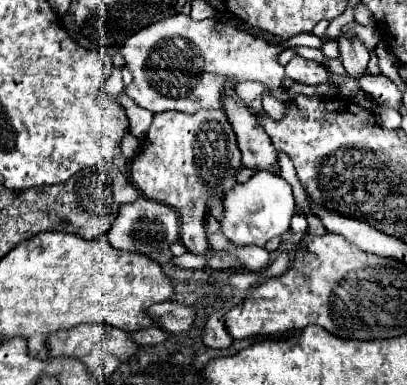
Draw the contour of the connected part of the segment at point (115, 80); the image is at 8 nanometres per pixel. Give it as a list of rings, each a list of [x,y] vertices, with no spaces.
[[[114,68],[110,78],[106,80],[106,94],[110,94],[112,98],[118,96],[120,92],[124,90],[124,84],[122,84],[122,74],[120,74],[120,68]]]

